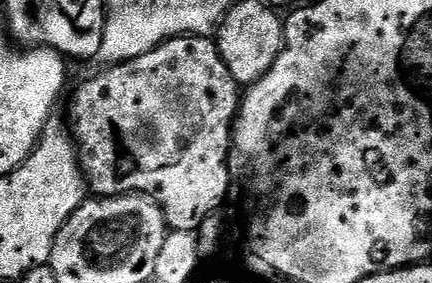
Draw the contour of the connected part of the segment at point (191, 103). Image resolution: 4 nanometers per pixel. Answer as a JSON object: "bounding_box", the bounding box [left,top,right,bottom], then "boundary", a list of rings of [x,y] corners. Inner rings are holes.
{"bounding_box":[66,36,241,233],"boundary":[[[174,36],[137,58],[102,70],[76,86],[67,108],[66,123],[90,191],[99,198],[153,194],[170,231],[198,233],[201,222],[224,207],[227,191],[233,188],[229,149],[241,88],[229,74],[219,47],[205,36]]]}

